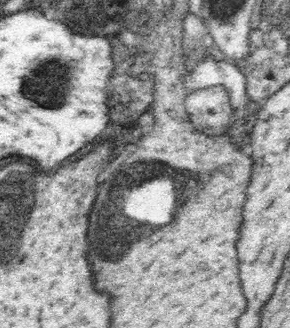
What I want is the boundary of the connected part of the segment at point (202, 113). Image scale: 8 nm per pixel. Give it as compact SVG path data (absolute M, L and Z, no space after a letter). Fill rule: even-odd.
M224 86L193 90L184 101L194 129L210 136L222 136L236 123L236 111Z

